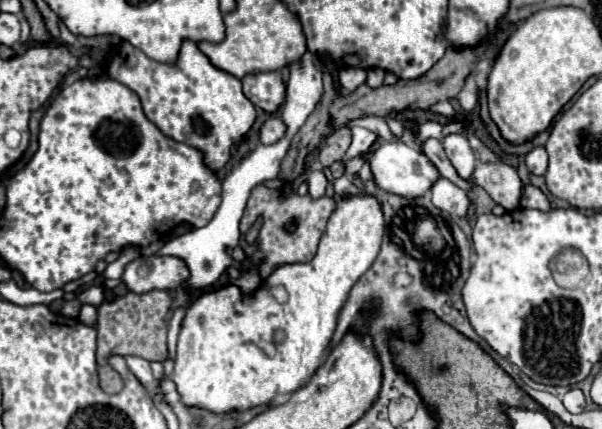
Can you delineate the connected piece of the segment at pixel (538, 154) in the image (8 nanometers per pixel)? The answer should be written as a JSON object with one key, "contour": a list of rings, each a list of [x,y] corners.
{"contour":[[[536,147],[526,155],[526,165],[528,171],[534,175],[544,175],[548,169],[548,155],[544,151],[544,147]]]}

